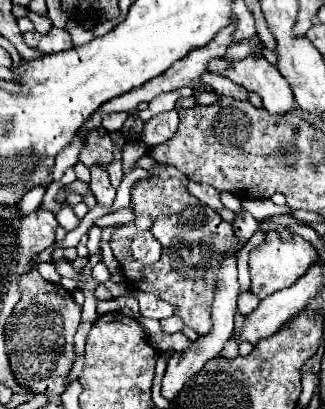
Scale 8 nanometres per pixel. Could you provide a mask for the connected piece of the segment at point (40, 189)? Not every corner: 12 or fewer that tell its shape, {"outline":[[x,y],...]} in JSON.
{"outline":[[38,184],[20,200],[20,216],[40,206],[48,184]]}

